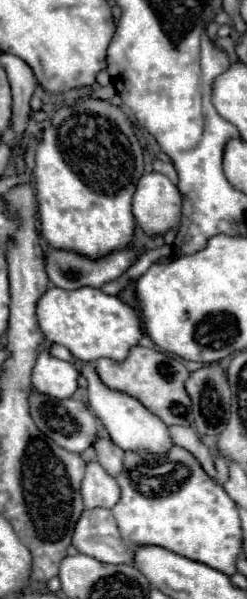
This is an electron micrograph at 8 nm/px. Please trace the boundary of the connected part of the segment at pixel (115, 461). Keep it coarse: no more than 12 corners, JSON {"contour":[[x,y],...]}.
{"contour":[[103,436],[93,448],[113,478],[121,474],[123,450]]}

